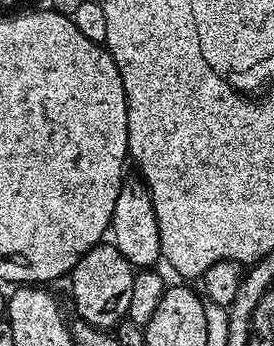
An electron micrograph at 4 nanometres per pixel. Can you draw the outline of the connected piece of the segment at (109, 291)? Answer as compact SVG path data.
M99 243L92 246L68 274L70 293L74 296L74 309L76 311L74 313L98 329L117 330L118 324L127 320L126 312L128 311L128 302L132 300L132 283L135 272L134 266L128 263L128 259L124 259L124 255L120 255L120 251L113 243Z

